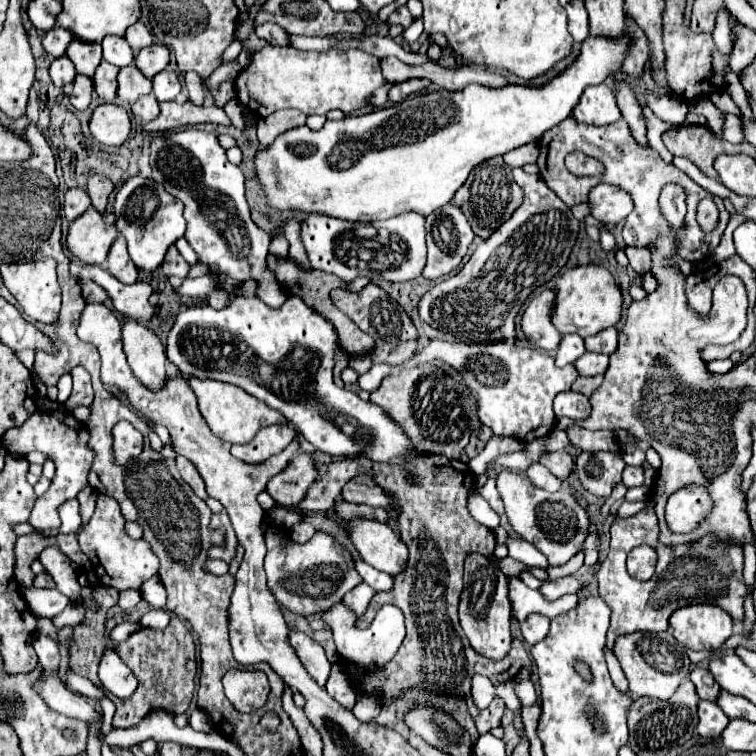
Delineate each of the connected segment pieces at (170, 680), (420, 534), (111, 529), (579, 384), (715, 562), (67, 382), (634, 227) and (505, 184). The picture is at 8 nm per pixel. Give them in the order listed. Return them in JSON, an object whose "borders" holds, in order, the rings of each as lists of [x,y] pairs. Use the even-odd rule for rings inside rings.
{"borders":[[[[172,616],[164,630],[138,630],[130,636],[130,640],[116,644],[114,650],[138,680],[138,688],[130,698],[112,696],[112,702],[118,706],[118,728],[134,728],[150,710],[162,708],[170,714],[182,714],[188,710],[194,694],[196,658],[192,634],[180,618]]],[[[420,454],[416,472],[394,470],[390,466],[374,466],[368,458],[346,458],[336,460],[328,466],[328,472],[322,474],[306,492],[306,498],[298,504],[300,510],[320,510],[328,512],[334,500],[340,494],[340,488],[358,474],[370,474],[374,482],[396,500],[400,538],[410,548],[410,562],[406,572],[394,576],[394,590],[378,592],[366,610],[364,616],[356,620],[360,628],[368,628],[374,614],[382,608],[382,604],[398,606],[406,616],[406,638],[398,650],[398,654],[378,670],[358,670],[354,664],[346,664],[346,670],[356,676],[360,690],[366,694],[378,694],[382,698],[392,698],[402,694],[410,686],[430,686],[436,690],[450,690],[452,694],[462,694],[470,714],[478,726],[480,734],[490,732],[500,726],[504,716],[504,702],[500,698],[492,700],[492,708],[478,710],[472,702],[472,676],[484,674],[492,680],[494,686],[512,680],[518,676],[522,668],[532,670],[532,662],[522,648],[520,640],[512,642],[510,654],[502,662],[494,662],[490,658],[482,658],[476,654],[470,644],[462,644],[462,628],[458,622],[458,600],[462,594],[462,568],[468,554],[478,552],[482,556],[492,556],[496,546],[494,530],[474,522],[470,512],[466,510],[466,498],[474,486],[474,474],[468,464],[460,460],[448,460],[438,454]],[[414,478],[416,482],[412,482]],[[410,480],[410,482],[408,482]],[[420,560],[420,584],[416,580],[416,564]],[[414,600],[416,600],[416,622],[414,622]]],[[[100,494],[98,502],[96,502],[94,516],[84,526],[84,530],[80,530],[78,542],[80,542],[82,552],[90,558],[100,584],[112,586],[116,590],[130,590],[130,588],[140,590],[142,582],[158,572],[158,566],[160,566],[158,562],[160,560],[152,552],[150,544],[144,538],[132,540],[124,532],[124,524],[126,524],[126,520],[124,520],[124,516],[120,512],[120,504],[112,496]]],[[[578,376],[576,382],[574,382],[574,386],[572,386],[572,390],[582,392],[584,396],[590,396],[590,394],[600,386],[600,382],[602,382],[602,376],[592,376],[592,378],[582,378],[582,376]]],[[[642,510],[630,518],[616,518],[610,528],[610,552],[598,570],[598,584],[602,588],[602,598],[610,606],[610,630],[606,646],[612,648],[614,638],[630,630],[650,630],[664,632],[668,628],[668,618],[674,610],[690,604],[714,604],[726,610],[734,622],[744,620],[744,600],[752,592],[752,586],[742,582],[744,556],[732,556],[732,552],[742,552],[736,542],[722,542],[714,534],[706,534],[696,542],[666,546],[660,544],[660,528],[654,510]],[[640,544],[648,544],[658,550],[656,574],[642,582],[626,572],[626,554]]],[[[64,374],[56,386],[58,386],[58,402],[64,404],[64,400],[70,396],[70,390],[72,390],[72,376]]],[[[568,116],[564,122],[560,122],[558,126],[550,128],[538,142],[538,148],[540,148],[540,156],[536,160],[538,168],[540,168],[540,176],[542,180],[546,182],[546,186],[568,206],[574,206],[574,204],[582,204],[582,202],[588,202],[588,192],[594,184],[600,184],[600,182],[608,182],[608,184],[614,184],[614,186],[622,186],[634,200],[634,210],[632,214],[626,218],[626,224],[624,224],[624,240],[628,246],[646,246],[650,242],[654,242],[654,238],[658,236],[658,232],[664,232],[666,230],[666,222],[662,222],[662,216],[658,212],[658,196],[660,196],[660,190],[674,182],[674,184],[680,184],[688,196],[688,214],[686,214],[686,228],[680,230],[678,238],[682,238],[682,250],[680,250],[680,256],[686,260],[690,258],[692,254],[712,254],[714,248],[718,246],[724,230],[726,230],[726,224],[728,224],[728,210],[724,208],[724,202],[722,198],[718,196],[712,196],[710,192],[706,192],[704,188],[700,188],[696,182],[692,182],[682,170],[678,170],[674,164],[666,164],[660,154],[652,148],[642,148],[634,142],[626,122],[623,118],[620,118],[618,122],[608,124],[606,126],[590,126],[590,124],[580,124],[576,122],[572,116]],[[574,150],[580,150],[584,152],[586,156],[592,156],[596,160],[600,160],[604,164],[604,172],[598,174],[598,176],[574,176],[572,172],[568,172],[568,168],[564,166],[564,158],[568,152],[574,152]],[[702,198],[712,198],[714,204],[718,206],[720,210],[720,218],[718,218],[718,224],[712,232],[704,232],[700,228],[700,224],[696,222],[696,206]]],[[[500,156],[488,158],[486,162],[476,166],[472,176],[462,184],[462,190],[458,190],[458,194],[454,194],[452,198],[454,204],[462,206],[462,212],[466,214],[474,234],[482,240],[486,240],[522,204],[522,190],[518,188],[518,184],[514,184],[514,180],[506,180],[506,174],[498,178],[498,162],[502,162]]]]}

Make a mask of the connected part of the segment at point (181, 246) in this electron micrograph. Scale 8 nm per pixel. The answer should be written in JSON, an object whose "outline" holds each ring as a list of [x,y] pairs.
{"outline":[[[184,237],[176,242],[176,248],[190,265],[194,265],[198,262],[197,254]]]}

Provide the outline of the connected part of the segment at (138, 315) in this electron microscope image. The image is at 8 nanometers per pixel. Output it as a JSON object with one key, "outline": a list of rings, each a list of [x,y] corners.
{"outline":[[[72,264],[70,272],[78,280],[94,280],[96,284],[100,284],[108,296],[114,302],[114,308],[134,320],[140,322],[148,322],[154,312],[156,306],[150,304],[150,294],[152,294],[152,286],[148,282],[136,282],[136,284],[122,284],[118,282],[110,272],[102,270],[100,266]]]}

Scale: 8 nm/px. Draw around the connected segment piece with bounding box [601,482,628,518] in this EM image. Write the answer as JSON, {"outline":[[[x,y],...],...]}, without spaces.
{"outline":[[[620,482],[620,484],[618,484],[618,486],[614,488],[614,490],[612,490],[612,494],[610,494],[610,497],[607,498],[603,505],[601,506],[601,513],[604,518],[606,518],[607,515],[609,514],[609,510],[612,504],[617,500],[622,500],[626,492],[628,492],[628,488],[626,488],[626,486],[622,484],[622,482]]]}

